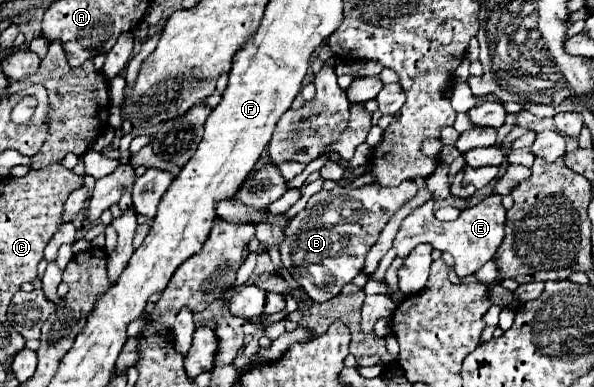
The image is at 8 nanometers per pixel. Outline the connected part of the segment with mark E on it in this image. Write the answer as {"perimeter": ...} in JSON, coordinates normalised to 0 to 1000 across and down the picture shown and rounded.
{"perimeter":[[[823,506],[823,512],[810,517],[806,527],[800,527],[793,537],[783,537],[769,568],[763,568],[763,574],[739,574],[729,558],[726,517],[722,517],[712,532],[705,532],[702,543],[695,543],[675,574],[675,589],[668,594],[658,641],[668,651],[668,661],[682,667],[689,656],[689,646],[695,646],[695,636],[702,636],[705,625],[722,625],[729,641],[763,661],[766,703],[769,703],[769,713],[779,718],[779,713],[800,708],[816,677],[823,677],[830,667],[833,646],[840,641],[840,630],[847,620],[850,548],[854,543],[843,527],[843,506]]]}

